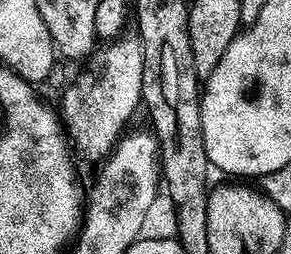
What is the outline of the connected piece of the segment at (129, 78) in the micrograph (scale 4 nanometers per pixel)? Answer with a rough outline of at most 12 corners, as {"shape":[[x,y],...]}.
{"shape":[[122,34],[88,60],[59,115],[101,161],[142,106],[145,54]]}

